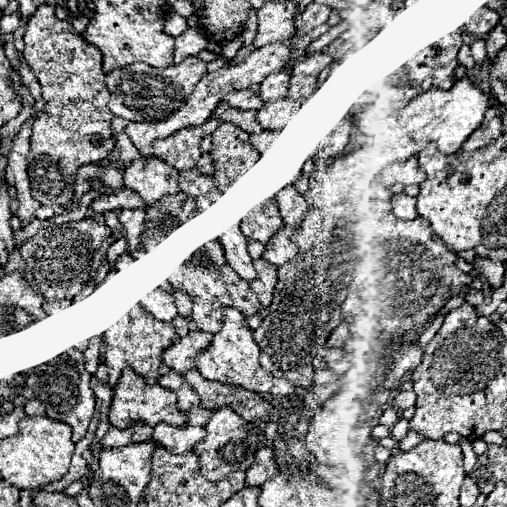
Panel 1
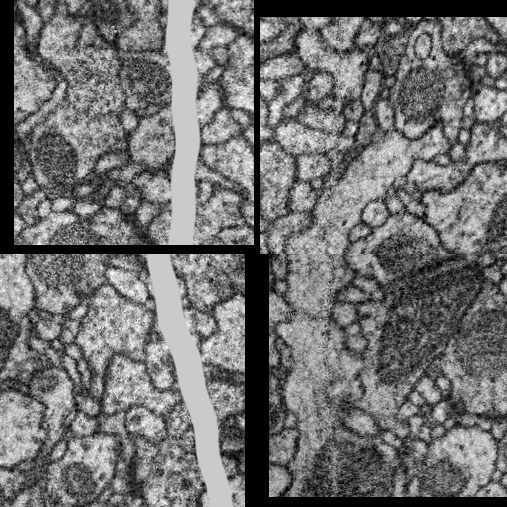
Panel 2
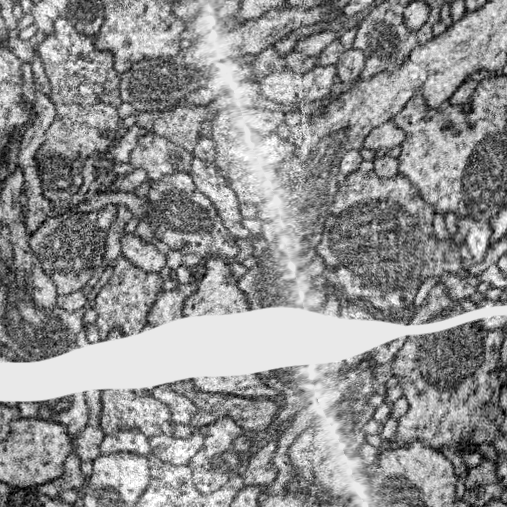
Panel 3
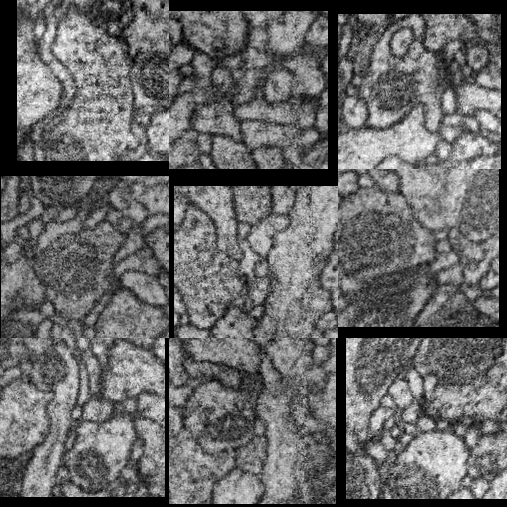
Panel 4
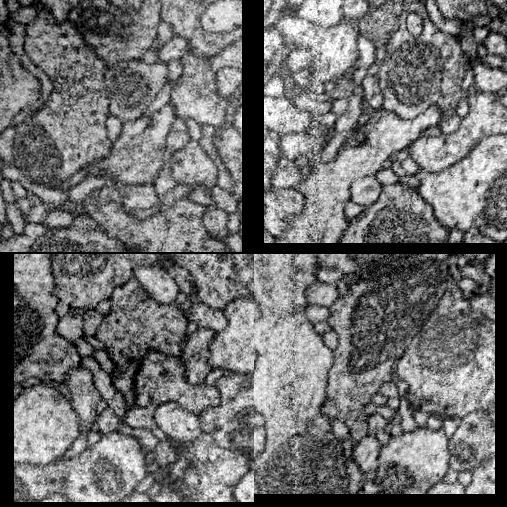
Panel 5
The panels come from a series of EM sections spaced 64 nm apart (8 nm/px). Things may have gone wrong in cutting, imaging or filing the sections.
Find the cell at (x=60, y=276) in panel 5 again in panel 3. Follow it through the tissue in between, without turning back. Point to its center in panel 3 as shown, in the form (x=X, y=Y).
(x=71, y=248)

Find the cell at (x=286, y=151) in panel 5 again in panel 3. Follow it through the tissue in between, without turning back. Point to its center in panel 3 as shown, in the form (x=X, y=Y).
(x=264, y=121)

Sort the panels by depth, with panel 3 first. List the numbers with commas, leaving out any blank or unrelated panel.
3, 1, 4, 2, 5

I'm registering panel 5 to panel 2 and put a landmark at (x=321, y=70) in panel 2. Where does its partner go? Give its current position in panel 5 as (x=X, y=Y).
(x=298, y=46)

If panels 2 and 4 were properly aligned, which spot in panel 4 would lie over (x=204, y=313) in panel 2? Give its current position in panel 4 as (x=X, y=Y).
(x=204, y=332)

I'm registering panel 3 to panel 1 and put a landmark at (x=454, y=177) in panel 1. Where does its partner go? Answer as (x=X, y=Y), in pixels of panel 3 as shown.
(x=436, y=133)

